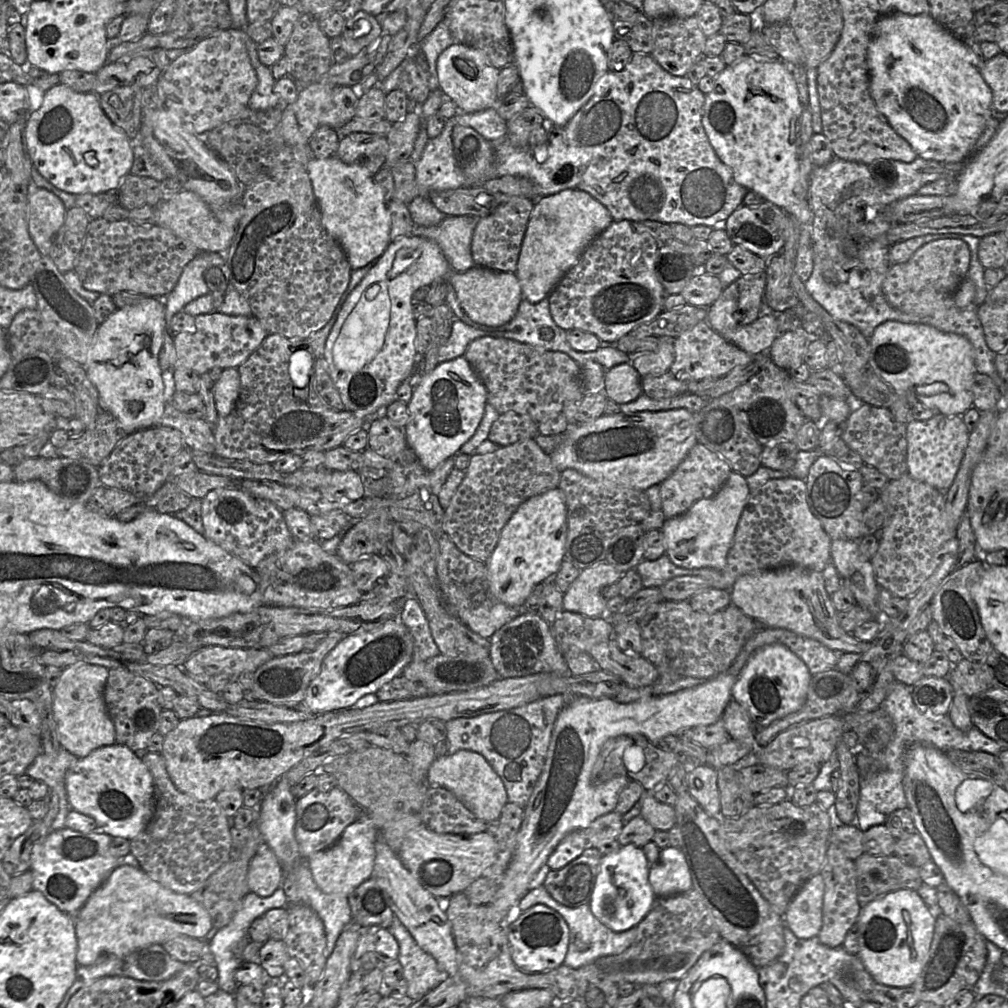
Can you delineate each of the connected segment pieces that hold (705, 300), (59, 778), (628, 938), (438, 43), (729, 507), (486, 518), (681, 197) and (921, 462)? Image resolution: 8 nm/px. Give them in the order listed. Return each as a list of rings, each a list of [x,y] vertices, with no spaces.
[[[696,270],[680,294],[684,297],[686,304],[708,308],[724,288],[717,276]]]
[[[61,747],[56,756],[39,754],[25,771],[26,775],[44,782],[49,789],[54,789],[58,794],[59,810],[52,823],[52,832],[66,827],[66,816],[71,808],[67,798],[65,777],[67,771],[77,760],[75,755]]]
[[[543,885],[529,890],[520,901],[518,910],[524,912],[536,904],[544,904],[557,911],[566,921],[569,928],[569,947],[563,965],[578,969],[592,961],[610,955],[618,955],[628,949],[637,936],[637,925],[623,932],[614,932],[603,925],[591,912],[590,904],[576,908],[564,906],[557,902]]]
[[[440,21],[434,30],[420,43],[420,50],[424,53],[429,66],[429,89],[434,91],[440,89],[437,76],[437,59],[448,47],[458,43],[451,35],[446,21]]]
[[[732,471],[713,496],[699,499],[683,514],[667,518],[661,532],[664,537],[665,553],[671,562],[686,569],[709,567],[722,570],[726,565],[736,526],[749,494],[746,477]]]
[[[534,439],[499,447],[483,455],[472,455],[465,478],[444,510],[442,530],[460,551],[486,563],[501,531],[518,506],[530,497],[559,487],[560,472]]]
[[[633,53],[621,72],[604,74],[595,84],[587,103],[562,126],[549,126],[546,144],[520,148],[507,138],[507,121],[494,108],[475,113],[458,112],[445,122],[442,132],[429,139],[416,167],[418,196],[427,197],[434,190],[465,186],[454,154],[452,131],[456,125],[468,126],[494,145],[497,177],[525,177],[540,188],[540,197],[565,189],[589,193],[610,212],[613,221],[643,222],[652,220],[688,227],[705,225],[724,229],[725,220],[740,205],[749,191],[738,184],[729,169],[716,155],[702,125],[705,95],[687,76],[674,76],[664,70],[649,54]]]
[[[935,413],[926,420],[910,420],[906,424],[907,474],[938,490],[948,490],[960,468],[969,436],[970,432],[960,415]]]

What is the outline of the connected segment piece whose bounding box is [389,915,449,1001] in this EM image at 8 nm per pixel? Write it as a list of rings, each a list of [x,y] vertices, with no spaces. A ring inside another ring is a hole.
[[[396,915],[389,930],[399,946],[397,961],[402,966],[403,978],[407,982],[407,996],[418,1001],[449,976],[439,967],[437,961],[416,943]]]

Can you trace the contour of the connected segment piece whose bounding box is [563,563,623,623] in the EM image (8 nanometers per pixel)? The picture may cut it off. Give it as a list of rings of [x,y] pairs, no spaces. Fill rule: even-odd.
[[[598,563],[580,571],[579,576],[573,581],[567,592],[563,594],[563,610],[578,613],[590,618],[603,618],[611,623],[611,616],[606,608],[607,600],[602,595],[602,590],[614,583],[617,583],[623,574],[613,565]]]

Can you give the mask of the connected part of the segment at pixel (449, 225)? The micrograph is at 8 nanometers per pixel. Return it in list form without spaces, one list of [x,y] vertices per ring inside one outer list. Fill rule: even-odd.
[[[447,216],[435,226],[414,224],[411,235],[436,242],[451,268],[466,272],[475,266],[471,254],[472,235],[479,218],[474,216]]]

